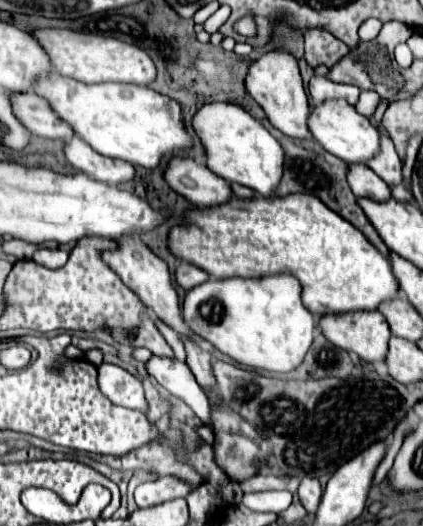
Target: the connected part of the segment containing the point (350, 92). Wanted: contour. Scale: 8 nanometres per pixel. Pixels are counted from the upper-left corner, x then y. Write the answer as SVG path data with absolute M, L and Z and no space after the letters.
M313 76L309 82L309 94L315 104L321 104L323 100L329 98L343 98L349 104L355 104L359 98L359 88L349 86L349 84L335 84L329 78L323 76Z

